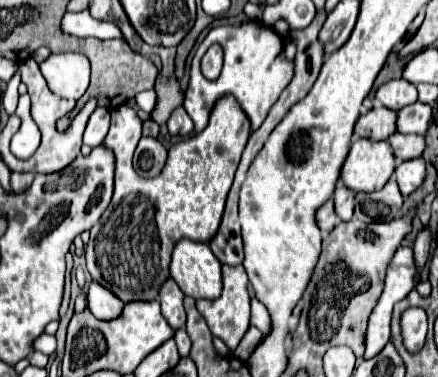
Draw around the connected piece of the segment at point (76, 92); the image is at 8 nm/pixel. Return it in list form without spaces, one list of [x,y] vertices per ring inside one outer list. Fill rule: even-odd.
[[[51,54],[43,64],[39,64],[41,74],[47,78],[49,90],[61,98],[79,100],[89,86],[89,60],[83,54]]]

